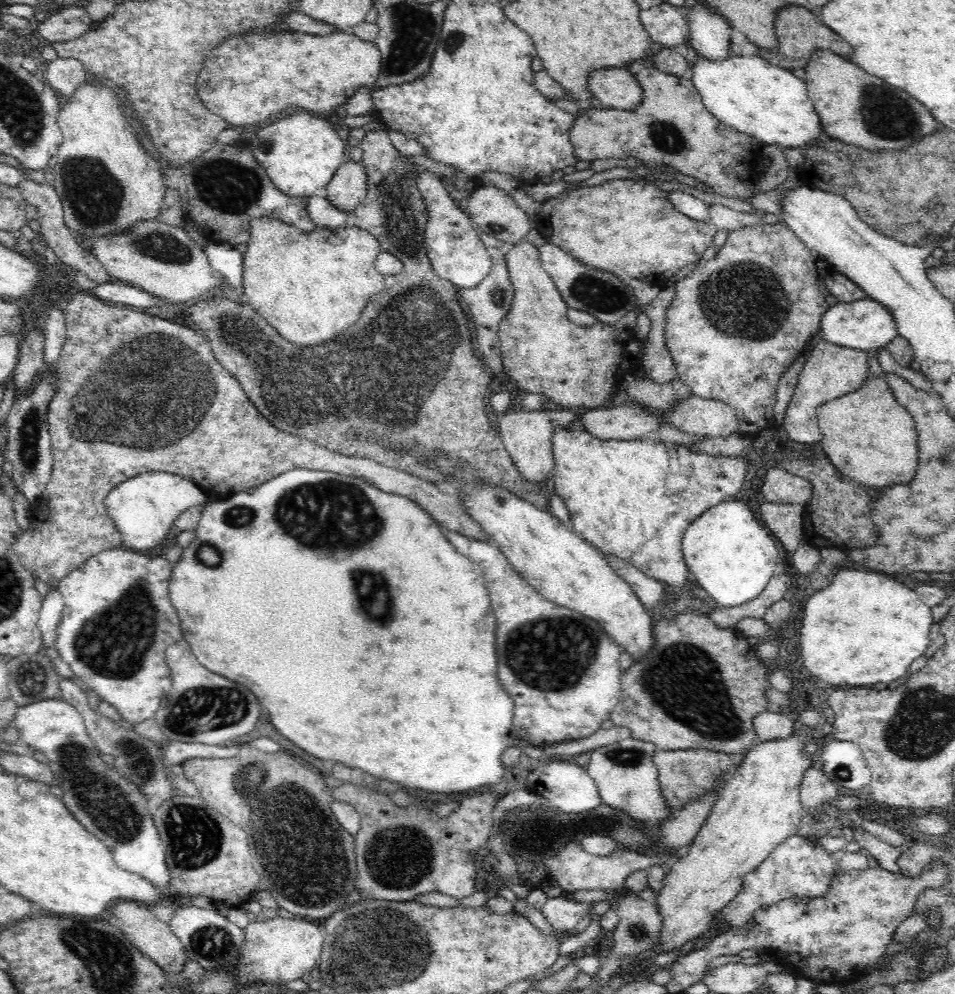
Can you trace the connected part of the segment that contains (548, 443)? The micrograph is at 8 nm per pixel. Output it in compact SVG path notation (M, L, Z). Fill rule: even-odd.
M547 406L542 410L509 411L503 414L499 420L499 436L502 437L503 445L508 455L513 459L520 475L533 483L545 484L552 480L555 468L554 452L552 451L552 436L554 428L567 426L577 416L577 411L560 409L555 406Z

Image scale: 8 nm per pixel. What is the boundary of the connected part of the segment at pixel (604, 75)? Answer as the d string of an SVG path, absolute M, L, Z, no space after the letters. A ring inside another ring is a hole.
M627 67L600 68L590 74L588 86L600 106L630 110L642 102L642 87Z

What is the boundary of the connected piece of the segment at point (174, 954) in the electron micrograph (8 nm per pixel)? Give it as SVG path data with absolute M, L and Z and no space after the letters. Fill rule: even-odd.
M132 900L119 901L118 904L112 905L112 909L119 928L142 954L152 958L170 976L178 976L184 970L184 964L189 958L182 942L171 931L169 923L157 919L148 906Z

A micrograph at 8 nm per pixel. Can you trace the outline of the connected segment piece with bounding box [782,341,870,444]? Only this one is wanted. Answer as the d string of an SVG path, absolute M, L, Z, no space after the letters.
M820 341L811 351L805 366L799 374L795 394L787 406L782 427L794 442L814 444L821 442L822 435L817 421L817 410L822 404L838 399L847 393L857 392L870 376L868 354L854 348L840 347L830 342Z

